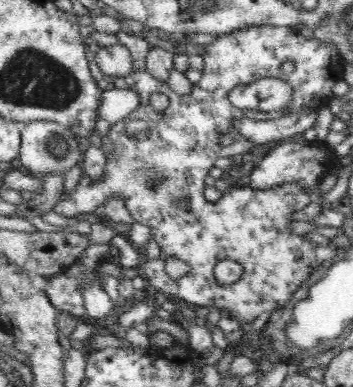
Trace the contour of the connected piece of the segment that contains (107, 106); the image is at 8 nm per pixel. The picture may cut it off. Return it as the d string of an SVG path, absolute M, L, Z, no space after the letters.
M111 89L102 92L98 115L104 121L115 125L139 106L139 95L133 89Z

